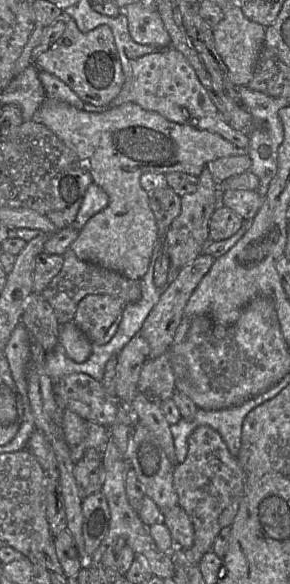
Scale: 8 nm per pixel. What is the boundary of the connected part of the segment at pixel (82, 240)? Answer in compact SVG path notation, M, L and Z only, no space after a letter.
M45 98L38 110L37 119L77 154L89 170L93 183L101 187L109 197L108 205L89 219L70 249L80 260L98 264L132 280L140 280L147 272L158 240L156 218L150 208L149 194L140 184L140 176L145 172L184 172L198 177L204 167L217 158L246 154L245 149L238 148L219 134L169 121L159 113L145 110L134 102L97 113L77 109L57 99Z

